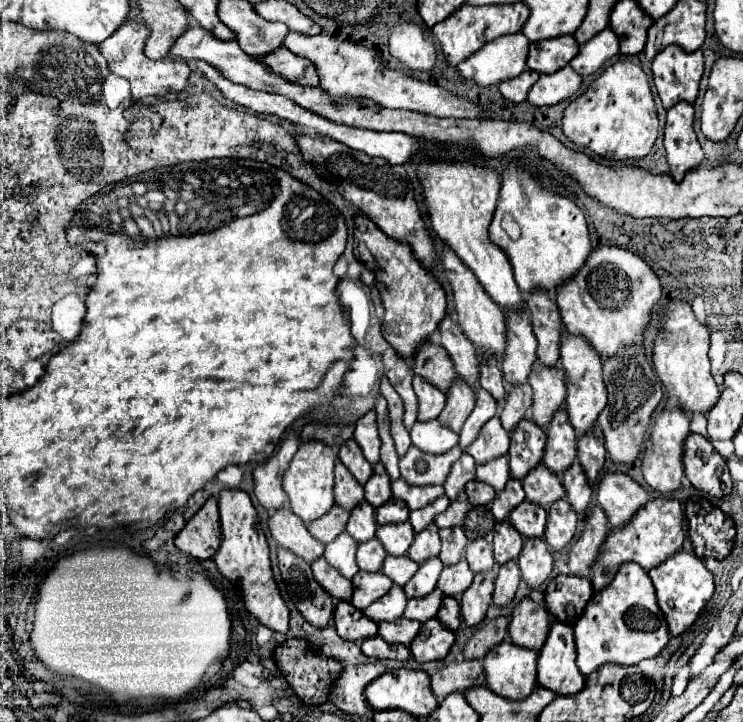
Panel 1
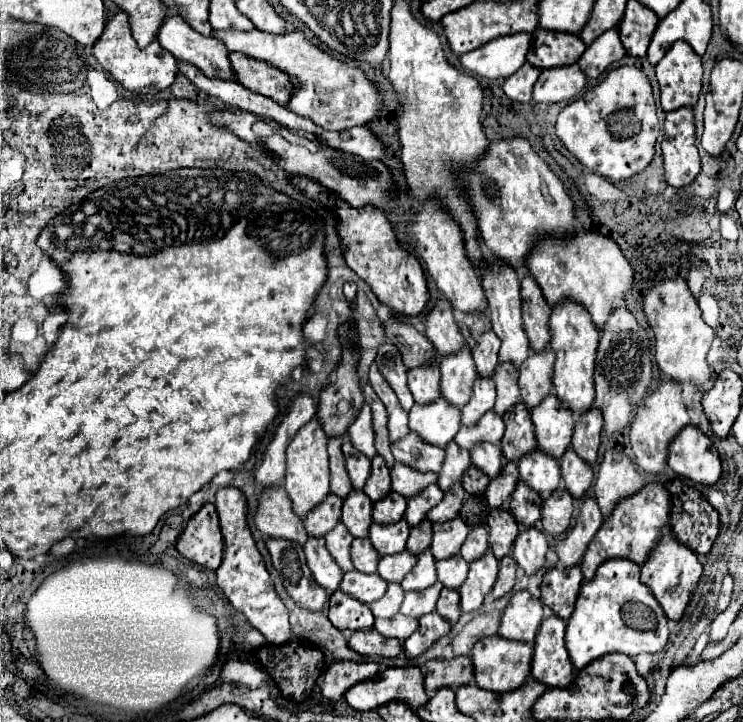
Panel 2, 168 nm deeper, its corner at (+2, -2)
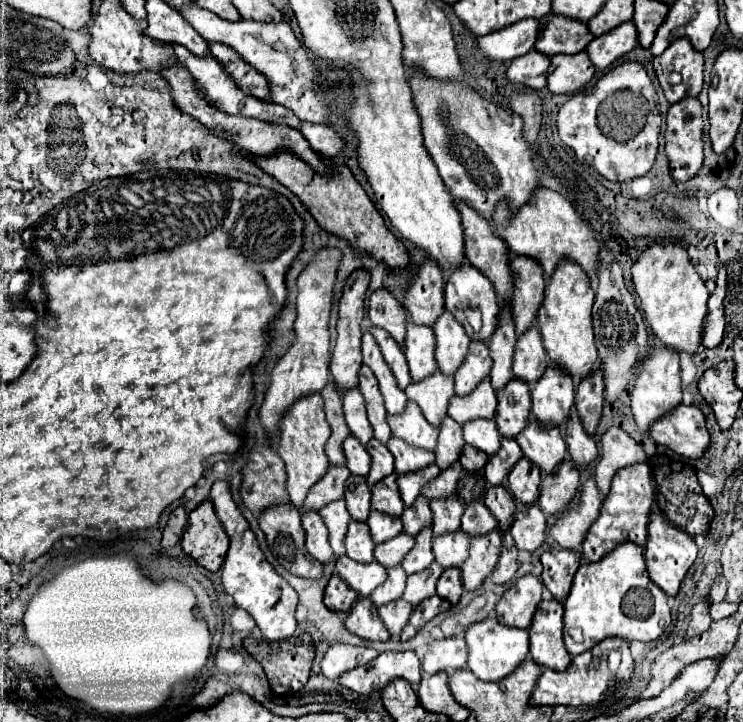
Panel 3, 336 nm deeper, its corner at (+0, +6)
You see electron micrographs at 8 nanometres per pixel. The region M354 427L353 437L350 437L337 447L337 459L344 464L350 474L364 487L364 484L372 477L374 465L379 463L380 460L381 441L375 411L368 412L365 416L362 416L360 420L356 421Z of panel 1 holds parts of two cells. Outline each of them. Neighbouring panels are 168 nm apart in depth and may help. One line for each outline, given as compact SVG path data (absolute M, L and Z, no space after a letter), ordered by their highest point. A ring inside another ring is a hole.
M375 411L368 412L357 420L353 433L353 440L360 446L364 458L374 467L379 463L381 441L378 433L377 416Z
M350 437L337 447L337 459L344 464L362 487L372 477L373 466L364 458L360 446L356 440L353 440L353 437Z

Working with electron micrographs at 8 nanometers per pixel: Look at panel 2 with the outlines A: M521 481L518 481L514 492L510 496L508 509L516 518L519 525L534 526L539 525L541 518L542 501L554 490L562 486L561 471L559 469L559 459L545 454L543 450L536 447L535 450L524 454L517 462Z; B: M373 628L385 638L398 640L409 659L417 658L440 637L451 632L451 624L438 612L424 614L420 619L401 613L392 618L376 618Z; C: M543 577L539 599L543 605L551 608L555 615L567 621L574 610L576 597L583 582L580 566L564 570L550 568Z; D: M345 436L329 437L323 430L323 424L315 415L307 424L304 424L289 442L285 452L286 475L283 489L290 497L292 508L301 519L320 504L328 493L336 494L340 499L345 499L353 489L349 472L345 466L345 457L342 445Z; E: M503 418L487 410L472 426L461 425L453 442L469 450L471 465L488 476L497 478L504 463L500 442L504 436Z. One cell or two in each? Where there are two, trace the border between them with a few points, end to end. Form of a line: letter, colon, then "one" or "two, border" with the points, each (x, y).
A: two, border (521, 481), (524, 481), (543, 498)
B: two, border (418, 619), (415, 630), (401, 643)
C: one
D: two, border (329, 437), (326, 451), (328, 455), (330, 492)
E: two, border (498, 445), (486, 441), (475, 444), (469, 450)

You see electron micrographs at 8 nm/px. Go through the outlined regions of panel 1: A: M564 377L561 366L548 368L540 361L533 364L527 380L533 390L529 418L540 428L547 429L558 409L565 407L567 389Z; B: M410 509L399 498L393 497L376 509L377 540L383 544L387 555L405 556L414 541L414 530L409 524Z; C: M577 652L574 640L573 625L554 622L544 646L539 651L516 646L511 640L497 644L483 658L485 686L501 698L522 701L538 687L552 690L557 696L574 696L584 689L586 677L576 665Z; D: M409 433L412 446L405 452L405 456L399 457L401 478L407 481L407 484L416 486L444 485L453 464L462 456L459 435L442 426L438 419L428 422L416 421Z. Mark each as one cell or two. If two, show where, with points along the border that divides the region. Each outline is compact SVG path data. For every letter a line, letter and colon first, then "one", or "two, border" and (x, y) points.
A: one
B: two, border (408, 521), (393, 523), (379, 525)
C: two, border (539, 651), (536, 657), (536, 682), (538, 684)
D: two, border (412, 445), (415, 445), (422, 451), (433, 454), (443, 453), (454, 445), (458, 445)

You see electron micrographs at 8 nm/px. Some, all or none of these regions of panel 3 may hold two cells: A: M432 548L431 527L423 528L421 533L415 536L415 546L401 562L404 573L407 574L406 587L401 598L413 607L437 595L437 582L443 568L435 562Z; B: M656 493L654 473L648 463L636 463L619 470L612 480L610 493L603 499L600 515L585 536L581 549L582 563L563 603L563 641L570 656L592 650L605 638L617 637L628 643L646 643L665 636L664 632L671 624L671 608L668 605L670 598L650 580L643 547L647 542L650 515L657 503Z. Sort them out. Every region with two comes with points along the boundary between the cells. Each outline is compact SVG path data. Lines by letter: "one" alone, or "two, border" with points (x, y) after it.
A: two, border (434, 560), (426, 569), (407, 575)
B: two, border (642, 546), (626, 541), (595, 561), (582, 562)

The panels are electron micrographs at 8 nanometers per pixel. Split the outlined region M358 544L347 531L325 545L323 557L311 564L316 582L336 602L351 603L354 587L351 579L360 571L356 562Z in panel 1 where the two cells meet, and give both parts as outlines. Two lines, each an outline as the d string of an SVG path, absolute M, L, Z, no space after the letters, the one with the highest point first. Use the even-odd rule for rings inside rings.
M345 531L341 532L333 542L325 545L323 557L330 564L330 567L339 571L347 580L351 580L360 571L356 562L357 549L358 544Z
M324 557L313 562L311 569L316 582L324 587L324 591L328 592L334 601L351 603L354 593L351 580L347 580L339 571L330 567Z

